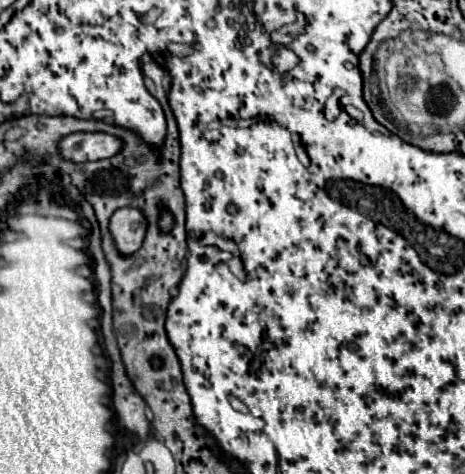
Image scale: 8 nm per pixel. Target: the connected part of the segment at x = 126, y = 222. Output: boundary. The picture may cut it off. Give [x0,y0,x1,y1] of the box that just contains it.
[110,208,146,254]

